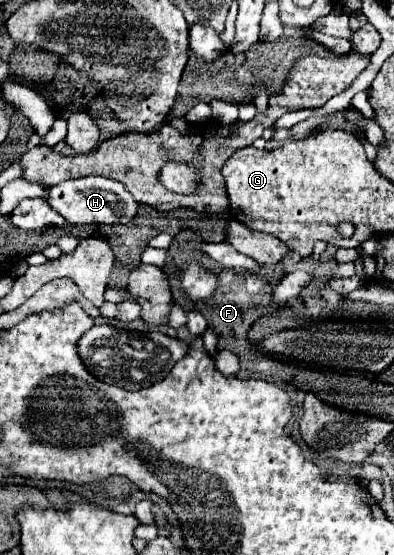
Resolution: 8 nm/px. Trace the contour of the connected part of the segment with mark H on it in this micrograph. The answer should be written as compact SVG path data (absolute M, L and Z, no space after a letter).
M87 176L79 180L65 180L47 190L45 202L59 212L69 224L127 224L135 216L137 202L115 180L101 176Z

